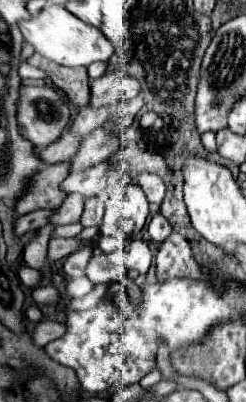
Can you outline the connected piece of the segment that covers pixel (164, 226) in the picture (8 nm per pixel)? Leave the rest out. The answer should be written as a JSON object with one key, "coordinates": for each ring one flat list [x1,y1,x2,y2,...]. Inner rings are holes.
{"coordinates":[[162,214,152,216,152,220,150,220,150,224,148,224,148,234,150,234,150,240,152,240,154,244,162,244,162,242,172,234,170,222,168,222]]}

